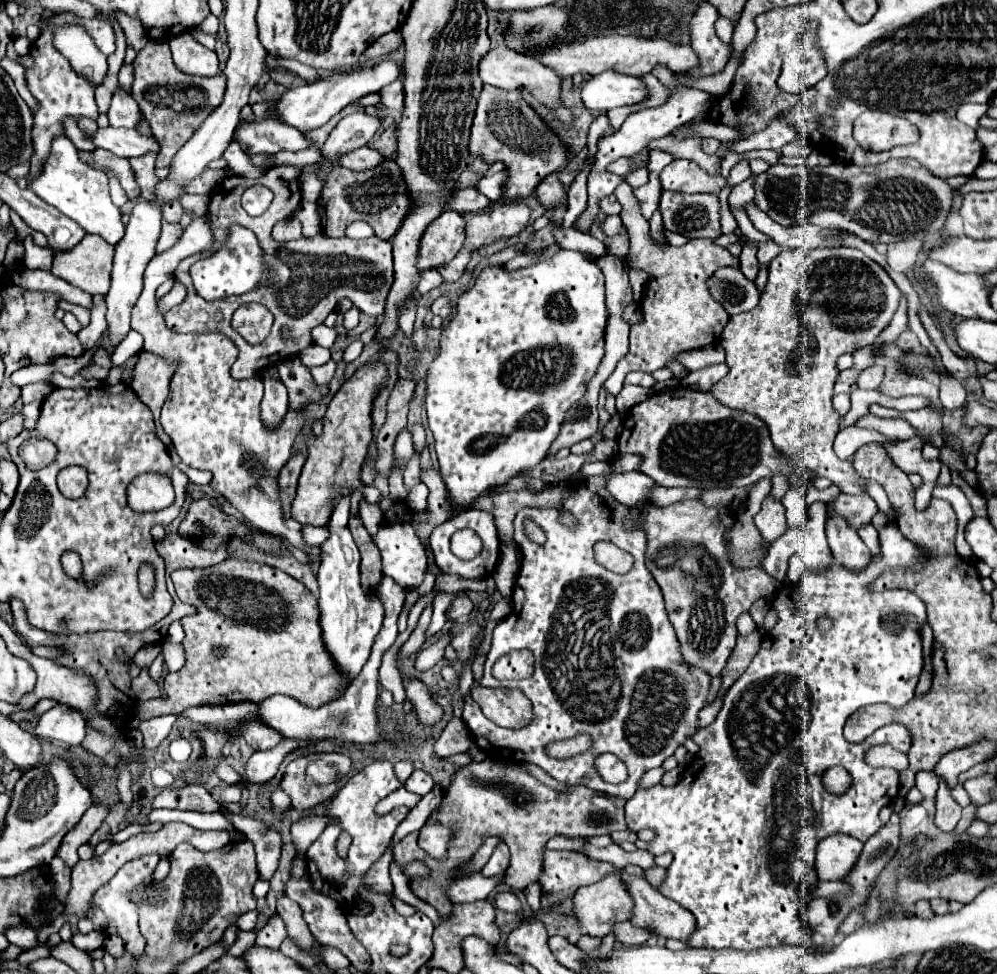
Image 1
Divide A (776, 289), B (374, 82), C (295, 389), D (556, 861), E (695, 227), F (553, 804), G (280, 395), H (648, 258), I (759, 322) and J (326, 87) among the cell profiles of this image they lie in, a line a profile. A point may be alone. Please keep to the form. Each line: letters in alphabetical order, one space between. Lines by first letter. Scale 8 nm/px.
A I
B J
C
D
E
F
G
H

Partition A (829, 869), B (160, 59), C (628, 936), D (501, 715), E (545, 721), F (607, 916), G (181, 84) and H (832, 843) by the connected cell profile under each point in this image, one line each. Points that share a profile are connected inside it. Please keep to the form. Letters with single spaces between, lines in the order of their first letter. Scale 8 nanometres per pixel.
A H
B G
C
D
E
F

